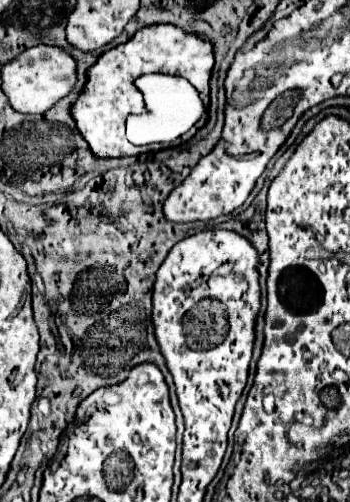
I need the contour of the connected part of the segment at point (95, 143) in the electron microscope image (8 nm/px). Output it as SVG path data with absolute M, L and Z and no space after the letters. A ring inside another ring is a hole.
M155 24L137 30L125 44L119 44L99 56L95 66L87 70L87 86L73 104L73 118L91 152L99 158L121 158L153 152L153 148L133 146L125 136L125 120L129 114L145 112L143 96L135 88L137 76L145 72L169 72L185 76L201 94L209 94L209 80L215 66L213 44L197 34L189 34L173 24Z

